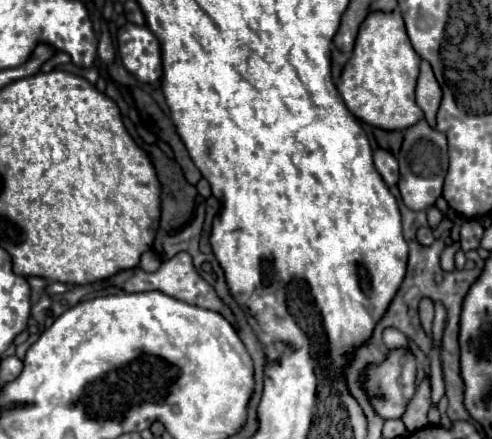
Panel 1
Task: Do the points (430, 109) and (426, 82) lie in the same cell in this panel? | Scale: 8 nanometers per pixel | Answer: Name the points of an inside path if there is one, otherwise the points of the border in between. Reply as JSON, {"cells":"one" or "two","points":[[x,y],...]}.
{"cells":"one","points":[[437,96]]}

